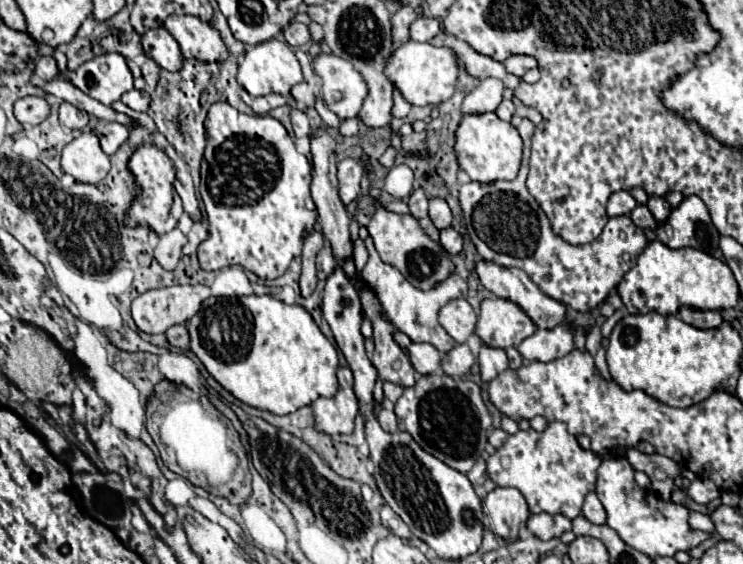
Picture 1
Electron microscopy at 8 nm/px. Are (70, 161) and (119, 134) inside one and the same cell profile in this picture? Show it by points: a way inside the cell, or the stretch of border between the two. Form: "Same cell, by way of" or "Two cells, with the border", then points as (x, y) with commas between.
Two cells, with the border (95, 134), (97, 135), (97, 138), (99, 138), (100, 147), (103, 149), (103, 152), (105, 152), (105, 154), (108, 154), (110, 157)

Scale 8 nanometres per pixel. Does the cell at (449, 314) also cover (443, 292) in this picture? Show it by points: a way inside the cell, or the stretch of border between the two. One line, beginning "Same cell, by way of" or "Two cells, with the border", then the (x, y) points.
Two cells, with the border (458, 343), (439, 324), (438, 313), (449, 300), (466, 297)

